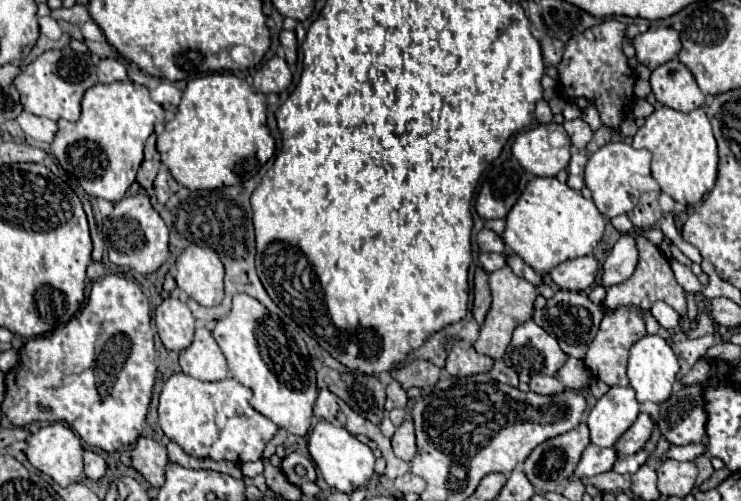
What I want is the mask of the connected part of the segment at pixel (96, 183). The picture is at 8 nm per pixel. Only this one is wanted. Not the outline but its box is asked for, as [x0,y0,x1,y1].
[51,82,165,202]

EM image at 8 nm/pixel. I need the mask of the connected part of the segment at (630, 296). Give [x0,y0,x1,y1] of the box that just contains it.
[605,238,687,334]

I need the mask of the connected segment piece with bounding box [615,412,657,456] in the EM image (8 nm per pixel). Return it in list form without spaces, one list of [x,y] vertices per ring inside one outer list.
[[[641,412],[639,418],[635,420],[635,424],[615,442],[615,450],[619,452],[619,456],[627,456],[627,454],[635,454],[639,450],[643,450],[645,442],[651,438],[651,432],[655,430],[657,420],[653,420],[647,412]]]

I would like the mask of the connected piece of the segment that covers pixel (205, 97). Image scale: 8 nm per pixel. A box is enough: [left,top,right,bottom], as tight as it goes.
[157,74,275,190]

